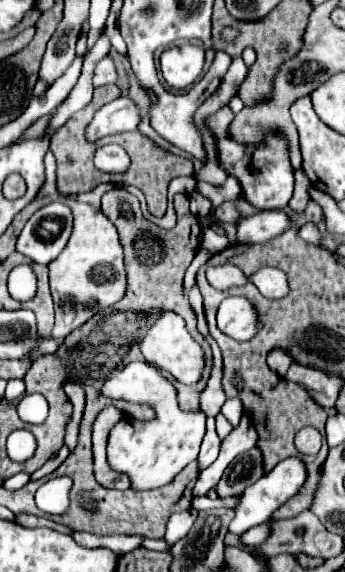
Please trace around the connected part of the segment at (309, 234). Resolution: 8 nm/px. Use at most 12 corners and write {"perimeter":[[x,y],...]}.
{"perimeter":[[315,223],[299,227],[297,235],[305,243],[319,245],[321,233]]}

